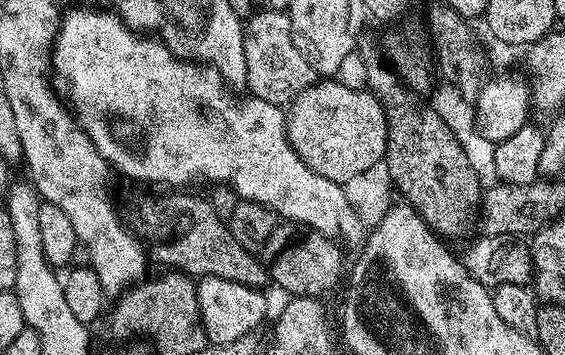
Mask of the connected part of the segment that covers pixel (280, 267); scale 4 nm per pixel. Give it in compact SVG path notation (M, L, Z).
M279 227L274 230L268 242L269 248L278 249L274 253L274 258L268 261L268 277L271 282L275 281L280 288L290 297L317 297L325 298L325 293L330 293L338 284L343 284L344 269L342 273L342 252L343 246L337 240L325 237L313 231L302 231L299 237L294 237L286 245L285 228Z

